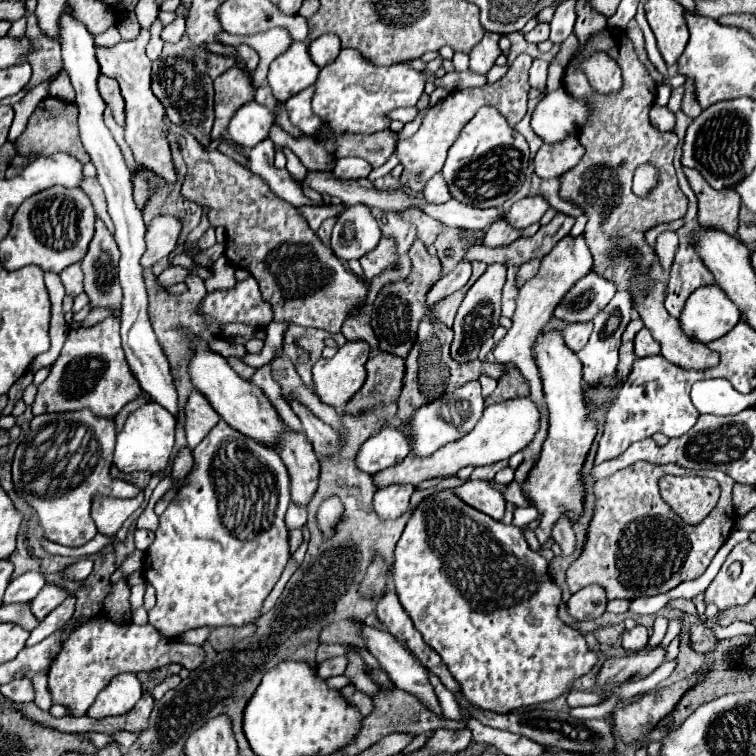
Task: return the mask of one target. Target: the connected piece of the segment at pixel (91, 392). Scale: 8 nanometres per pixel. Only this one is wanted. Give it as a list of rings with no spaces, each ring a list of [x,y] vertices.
[[[108,316],[92,328],[70,330],[64,348],[50,370],[50,376],[38,386],[32,412],[48,414],[88,408],[98,416],[114,418],[130,400],[134,400],[140,394],[142,388],[136,376],[132,374],[122,350],[120,320]]]

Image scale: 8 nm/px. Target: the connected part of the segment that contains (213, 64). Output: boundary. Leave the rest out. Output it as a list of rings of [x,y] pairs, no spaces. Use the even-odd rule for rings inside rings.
[[[208,54],[208,76],[210,78],[218,78],[220,74],[224,74],[228,68],[234,66],[234,58],[226,58],[226,56],[216,56],[216,54]]]

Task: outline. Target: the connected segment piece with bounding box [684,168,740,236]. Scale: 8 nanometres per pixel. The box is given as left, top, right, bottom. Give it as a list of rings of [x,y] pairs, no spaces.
[[[684,168],[684,174],[698,198],[700,226],[724,230],[726,234],[734,236],[738,230],[738,210],[740,210],[738,192],[734,188],[728,188],[728,190],[708,188],[700,172],[694,172],[690,168]]]

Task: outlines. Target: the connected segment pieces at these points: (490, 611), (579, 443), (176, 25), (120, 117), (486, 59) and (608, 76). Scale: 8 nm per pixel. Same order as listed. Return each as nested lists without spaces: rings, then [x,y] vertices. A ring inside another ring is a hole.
[[[452,490],[426,498],[414,510],[396,544],[392,580],[414,628],[438,652],[458,680],[464,698],[476,708],[508,714],[522,706],[552,702],[598,662],[598,654],[586,646],[584,634],[558,618],[562,590],[548,576],[548,562],[530,550],[522,530],[470,508]]]
[[[558,330],[546,332],[538,338],[536,356],[538,356],[536,362],[538,362],[538,370],[542,378],[550,428],[542,444],[542,450],[534,462],[534,468],[530,470],[526,482],[522,484],[522,490],[530,506],[534,506],[540,512],[540,524],[534,532],[542,546],[552,538],[552,528],[562,516],[568,516],[572,524],[578,522],[582,516],[586,486],[582,482],[580,472],[590,452],[590,446],[596,438],[598,424],[596,420],[590,420],[590,410],[584,400],[582,364],[578,356],[564,344]]]
[[[178,16],[172,24],[164,26],[164,30],[162,30],[160,38],[162,38],[164,42],[172,42],[172,44],[174,44],[176,40],[180,40],[180,38],[182,38],[182,34],[184,34],[184,26],[186,26],[184,18],[182,18],[182,16]]]
[[[100,76],[98,88],[100,88],[100,96],[104,98],[104,102],[114,110],[114,120],[120,126],[124,126],[124,98],[120,96],[120,88],[118,88],[116,80],[112,80],[108,76]]]
[[[496,32],[484,34],[484,38],[470,52],[470,70],[478,72],[478,74],[486,74],[492,68],[494,60],[500,56],[498,40],[500,40],[500,34],[496,34]]]
[[[594,54],[588,60],[578,64],[584,74],[588,76],[592,88],[598,94],[610,94],[610,92],[618,92],[622,86],[622,74],[620,68],[616,66],[616,62],[608,56],[608,54]]]

